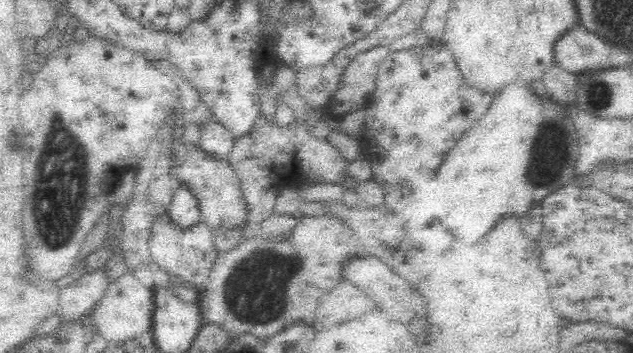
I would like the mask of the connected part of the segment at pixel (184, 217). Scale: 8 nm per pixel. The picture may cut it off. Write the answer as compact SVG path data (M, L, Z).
M180 188L170 203L168 217L180 231L187 231L202 223L198 202L188 189Z

